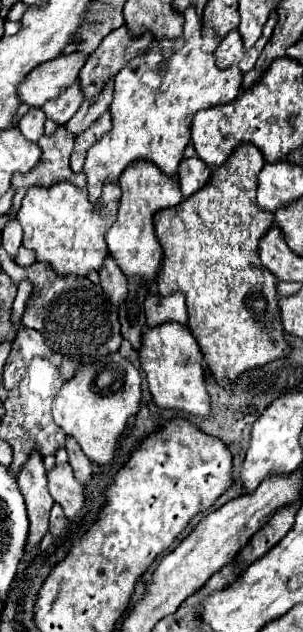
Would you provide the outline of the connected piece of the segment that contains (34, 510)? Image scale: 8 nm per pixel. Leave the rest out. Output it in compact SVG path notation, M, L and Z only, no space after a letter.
M34 450L28 456L26 464L18 472L18 484L26 498L26 508L28 508L28 518L30 518L30 534L28 534L28 546L26 546L30 550L46 534L50 508L54 504L54 500L48 492L46 470L44 470L40 452Z

